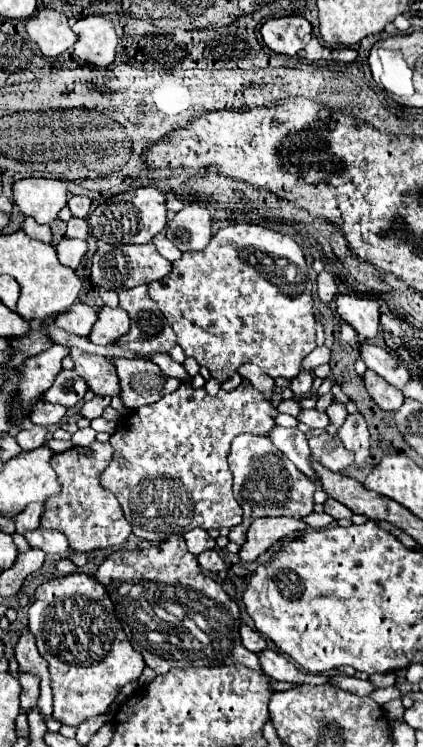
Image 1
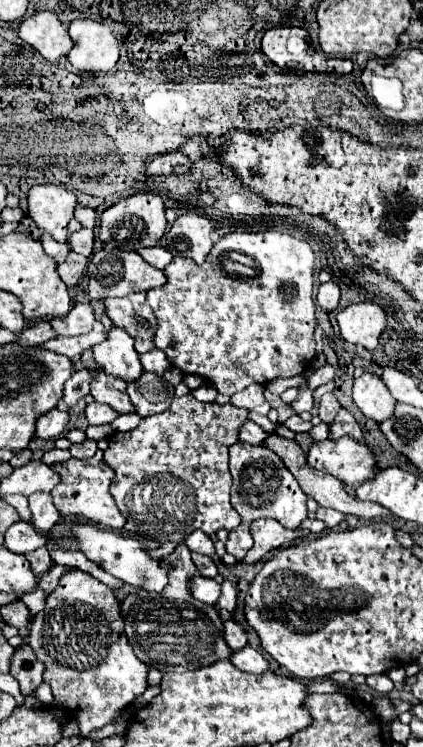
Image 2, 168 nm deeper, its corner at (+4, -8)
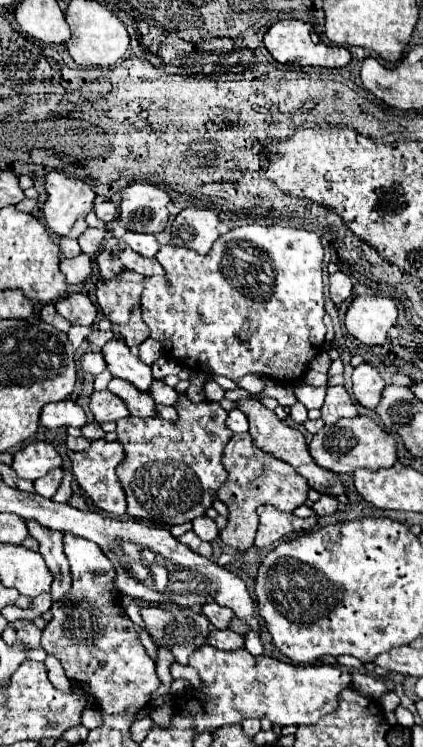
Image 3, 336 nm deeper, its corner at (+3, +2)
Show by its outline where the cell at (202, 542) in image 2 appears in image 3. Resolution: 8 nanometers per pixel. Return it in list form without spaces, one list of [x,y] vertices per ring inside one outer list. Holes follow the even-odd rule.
[[[201,516],[201,518],[193,520],[193,532],[205,542],[211,542],[211,540],[215,540],[219,536],[215,522],[211,518],[207,518],[207,516]]]

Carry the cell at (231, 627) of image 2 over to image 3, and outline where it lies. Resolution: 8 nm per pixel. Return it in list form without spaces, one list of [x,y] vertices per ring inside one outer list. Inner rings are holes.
[[[215,602],[205,604],[205,606],[201,608],[201,612],[209,618],[209,622],[211,622],[217,630],[227,630],[227,628],[229,628],[229,620],[233,620],[233,614],[229,612],[229,608],[223,608],[223,606],[215,604]]]

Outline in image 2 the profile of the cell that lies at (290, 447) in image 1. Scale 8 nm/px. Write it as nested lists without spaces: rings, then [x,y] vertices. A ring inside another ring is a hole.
[[[246,420],[246,422],[240,426],[240,432],[238,432],[240,442],[248,442],[248,444],[262,444],[266,436],[268,436],[268,434],[266,434],[258,424],[254,424],[254,422],[250,422],[250,420]]]

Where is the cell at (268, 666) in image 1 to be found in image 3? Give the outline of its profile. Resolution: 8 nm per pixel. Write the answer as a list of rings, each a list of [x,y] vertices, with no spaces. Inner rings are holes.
[[[213,630],[213,636],[209,638],[209,644],[219,650],[241,650],[243,648],[243,636],[233,630]]]

